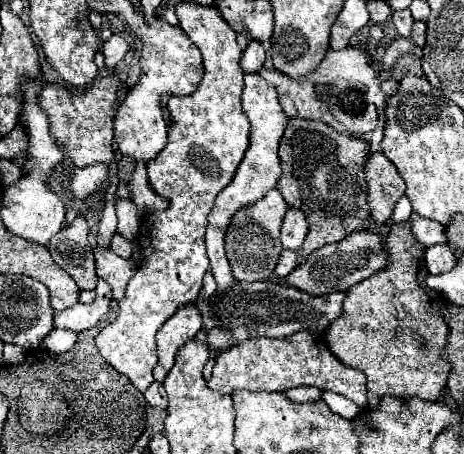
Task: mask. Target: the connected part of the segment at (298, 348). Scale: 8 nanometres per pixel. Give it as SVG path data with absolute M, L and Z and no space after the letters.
M298 331L286 339L246 339L216 357L216 365L208 381L208 387L218 393L232 393L236 389L288 391L300 385L314 385L320 391L330 389L358 403L362 409L368 403L364 373L340 363L326 347L324 335L310 331Z

